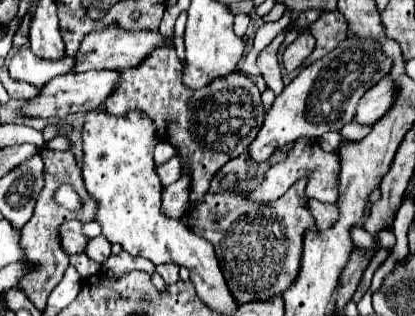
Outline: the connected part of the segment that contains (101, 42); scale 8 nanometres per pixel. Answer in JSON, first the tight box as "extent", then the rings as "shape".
{"extent":[73,25,173,73],"shape":[[[111,25],[111,27],[99,29],[99,31],[91,31],[81,41],[81,47],[75,55],[73,73],[91,71],[91,69],[121,71],[121,69],[135,67],[137,63],[141,63],[141,59],[145,59],[145,55],[149,55],[149,51],[153,51],[153,47],[161,47],[161,43],[173,45],[171,39],[161,39],[159,31],[125,31],[119,25]]]}

